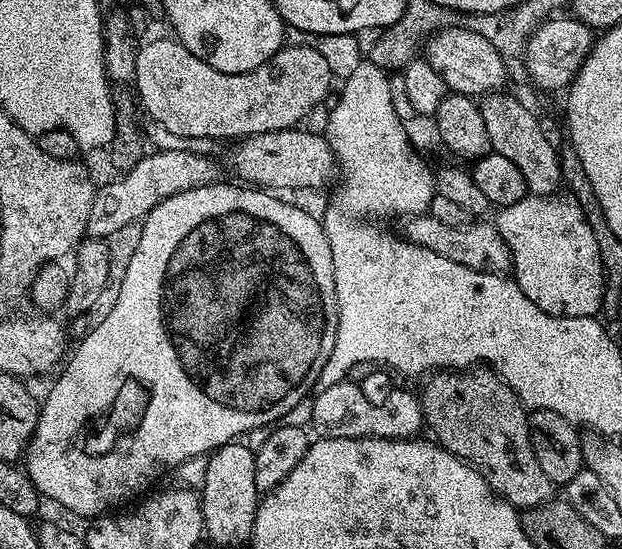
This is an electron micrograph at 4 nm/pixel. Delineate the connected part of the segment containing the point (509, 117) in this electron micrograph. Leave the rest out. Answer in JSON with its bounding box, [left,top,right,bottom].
[479,90,562,196]

